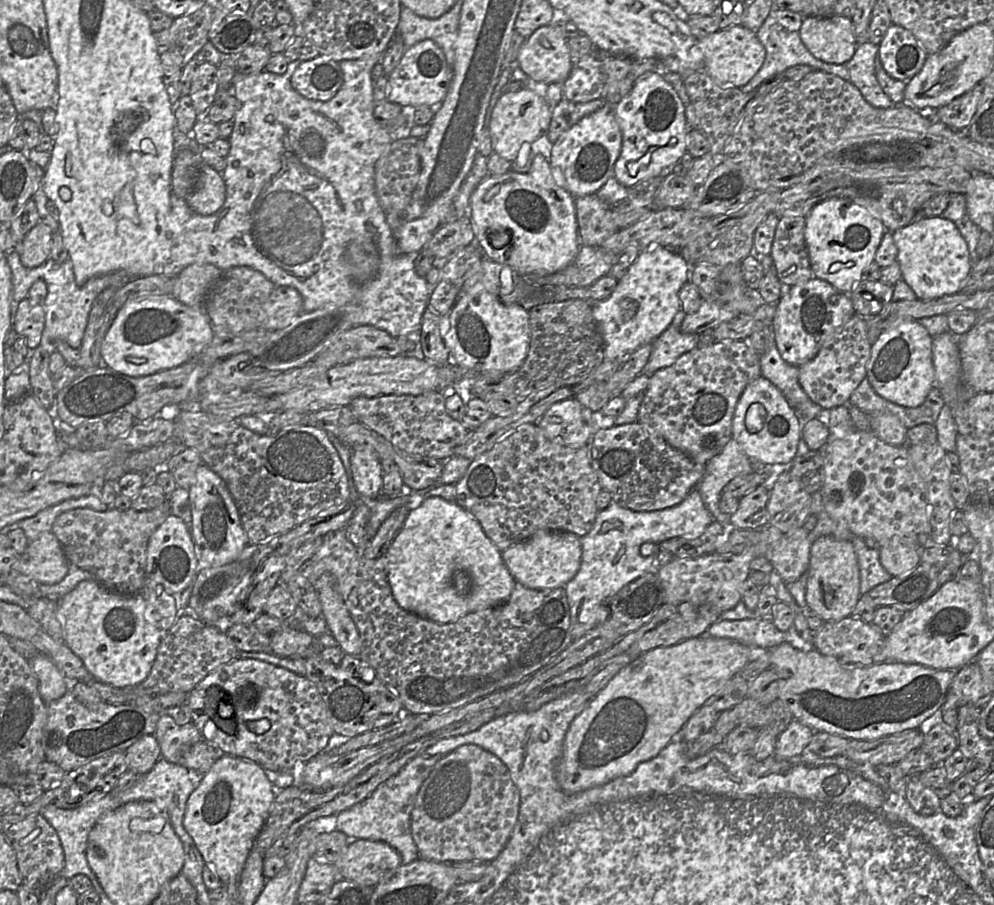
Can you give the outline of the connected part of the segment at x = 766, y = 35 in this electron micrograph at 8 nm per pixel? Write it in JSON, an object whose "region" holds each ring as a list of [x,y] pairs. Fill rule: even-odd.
{"region":[[[773,10],[770,12],[762,26],[756,31],[756,35],[766,50],[766,58],[757,74],[746,85],[740,88],[744,93],[754,91],[765,80],[779,75],[786,69],[796,65],[808,65],[815,70],[821,70],[823,72],[836,75],[845,81],[850,81],[850,74],[845,64],[827,63],[814,57],[801,41],[799,31],[790,31],[779,24],[774,18]]]}

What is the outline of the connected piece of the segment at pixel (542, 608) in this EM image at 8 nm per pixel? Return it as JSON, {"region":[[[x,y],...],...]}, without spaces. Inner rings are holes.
{"region":[[[345,529],[330,531],[322,537],[321,548],[301,573],[313,586],[325,572],[335,577],[338,593],[359,632],[361,652],[358,657],[371,666],[377,677],[396,693],[407,713],[442,713],[514,686],[548,664],[572,642],[565,587],[536,590],[516,582],[507,601],[468,613],[455,622],[438,624],[407,612],[397,604],[387,580],[385,554],[377,559],[364,558],[363,550],[353,545]]]}

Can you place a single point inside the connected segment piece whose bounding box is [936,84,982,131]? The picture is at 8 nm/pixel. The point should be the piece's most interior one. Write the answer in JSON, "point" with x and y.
{"point":[957,114]}

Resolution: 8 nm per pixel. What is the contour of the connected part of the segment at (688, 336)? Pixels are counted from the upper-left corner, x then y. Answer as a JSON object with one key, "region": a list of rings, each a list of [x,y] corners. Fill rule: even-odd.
{"region":[[[680,309],[666,330],[651,343],[652,350],[642,373],[650,377],[657,370],[671,366],[682,354],[700,344],[699,335],[681,331],[685,316],[686,313]]]}

